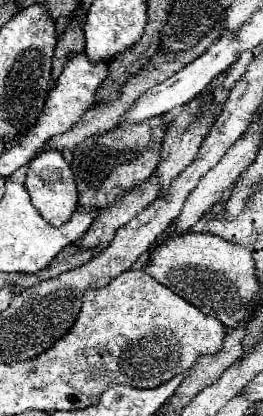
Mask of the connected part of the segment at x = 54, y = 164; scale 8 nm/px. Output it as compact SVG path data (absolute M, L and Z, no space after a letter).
M54 150L40 152L36 158L30 160L28 176L26 176L26 190L28 190L36 210L54 228L60 228L62 224L66 224L70 220L70 216L74 214L74 210L78 208L78 192L76 192L74 174L60 152L54 152Z

